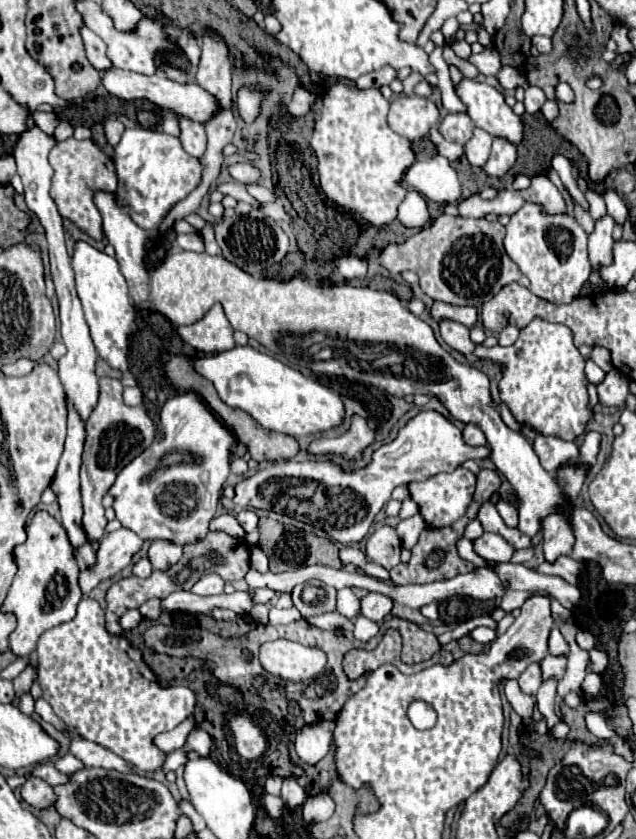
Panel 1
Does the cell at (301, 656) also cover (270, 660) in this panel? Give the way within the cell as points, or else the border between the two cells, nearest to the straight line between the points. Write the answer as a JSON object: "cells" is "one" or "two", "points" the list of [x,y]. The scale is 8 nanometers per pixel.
{"cells":"one","points":[[285,657]]}

